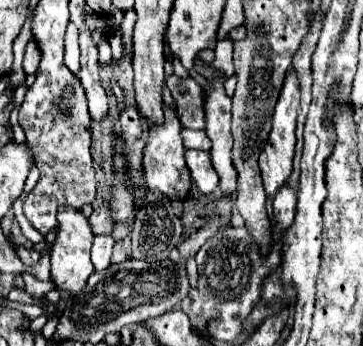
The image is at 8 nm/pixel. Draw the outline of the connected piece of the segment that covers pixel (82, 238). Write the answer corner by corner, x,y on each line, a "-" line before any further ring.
61,207
57,211
57,239
51,245
51,281
67,293
79,293
89,275
95,271
93,263
91,263
91,245
93,245
93,231
91,225
87,221
87,217
83,217
83,213
79,209
73,207

